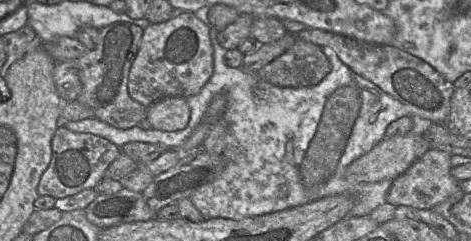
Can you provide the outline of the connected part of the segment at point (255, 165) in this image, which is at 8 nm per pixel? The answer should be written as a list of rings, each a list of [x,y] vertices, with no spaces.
[[[209,25],[209,38],[213,46],[213,74],[198,94],[186,98],[190,107],[190,118],[184,129],[169,132],[153,128],[143,129],[138,125],[129,129],[119,129],[94,117],[66,122],[65,127],[73,132],[91,133],[103,137],[117,147],[122,147],[129,142],[145,142],[162,144],[168,149],[178,148],[204,120],[213,96],[219,92],[226,92],[227,105],[223,118],[229,127],[229,143],[222,152],[223,170],[213,181],[198,187],[189,197],[205,220],[212,218],[240,220],[282,211],[339,194],[349,194],[354,198],[354,205],[348,217],[369,215],[375,208],[386,203],[387,193],[393,180],[385,179],[375,183],[350,182],[346,179],[345,172],[350,163],[370,152],[385,138],[385,131],[391,122],[403,116],[410,116],[409,109],[376,84],[355,73],[329,48],[322,48],[322,50],[330,61],[331,71],[319,84],[302,88],[274,86],[261,80],[257,72],[246,72],[241,68],[227,66],[224,62],[227,50],[219,44],[218,32],[216,28]]]

